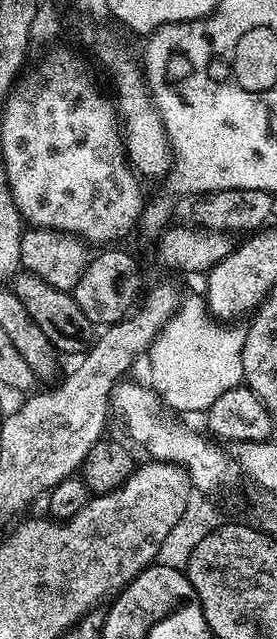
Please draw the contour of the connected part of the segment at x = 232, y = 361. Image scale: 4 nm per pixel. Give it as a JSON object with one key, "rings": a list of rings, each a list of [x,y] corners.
{"rings":[[[188,296],[149,348],[149,381],[152,389],[171,410],[205,412],[219,396],[224,396],[224,392],[243,385],[242,349],[246,339],[245,329],[225,330],[222,326],[225,325],[217,324],[208,313],[205,297]]]}

